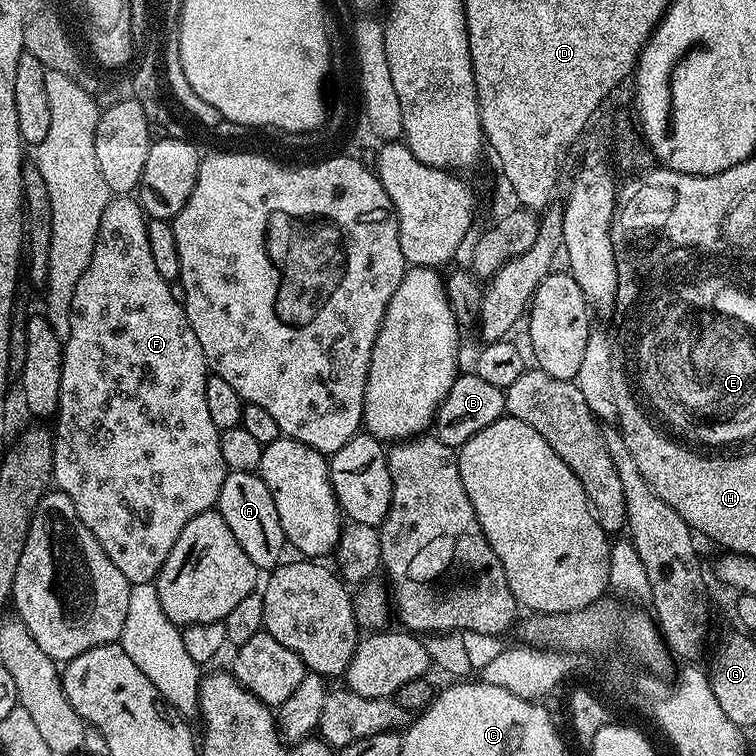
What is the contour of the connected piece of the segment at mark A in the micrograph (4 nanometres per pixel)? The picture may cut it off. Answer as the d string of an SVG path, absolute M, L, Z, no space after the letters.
M228 472L222 482L220 497L215 507L226 518L226 526L234 530L234 538L238 538L238 546L246 550L250 562L258 570L271 570L281 563L280 556L286 549L282 522L278 522L278 509L274 507L274 498L266 486L266 482L256 472Z

